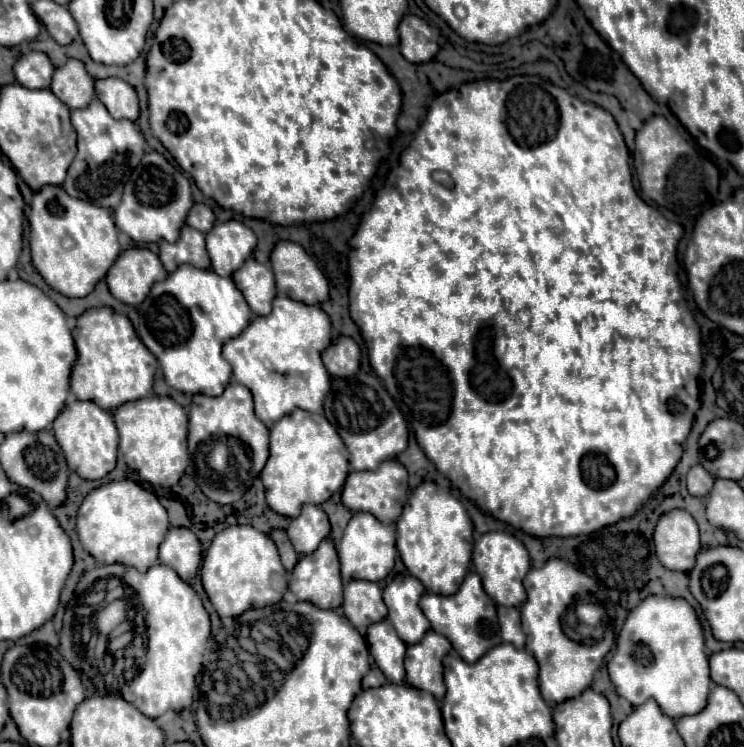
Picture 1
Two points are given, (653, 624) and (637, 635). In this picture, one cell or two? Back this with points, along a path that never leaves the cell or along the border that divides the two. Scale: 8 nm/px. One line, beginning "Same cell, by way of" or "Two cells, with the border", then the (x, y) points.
Same cell, by way of (644, 627)

